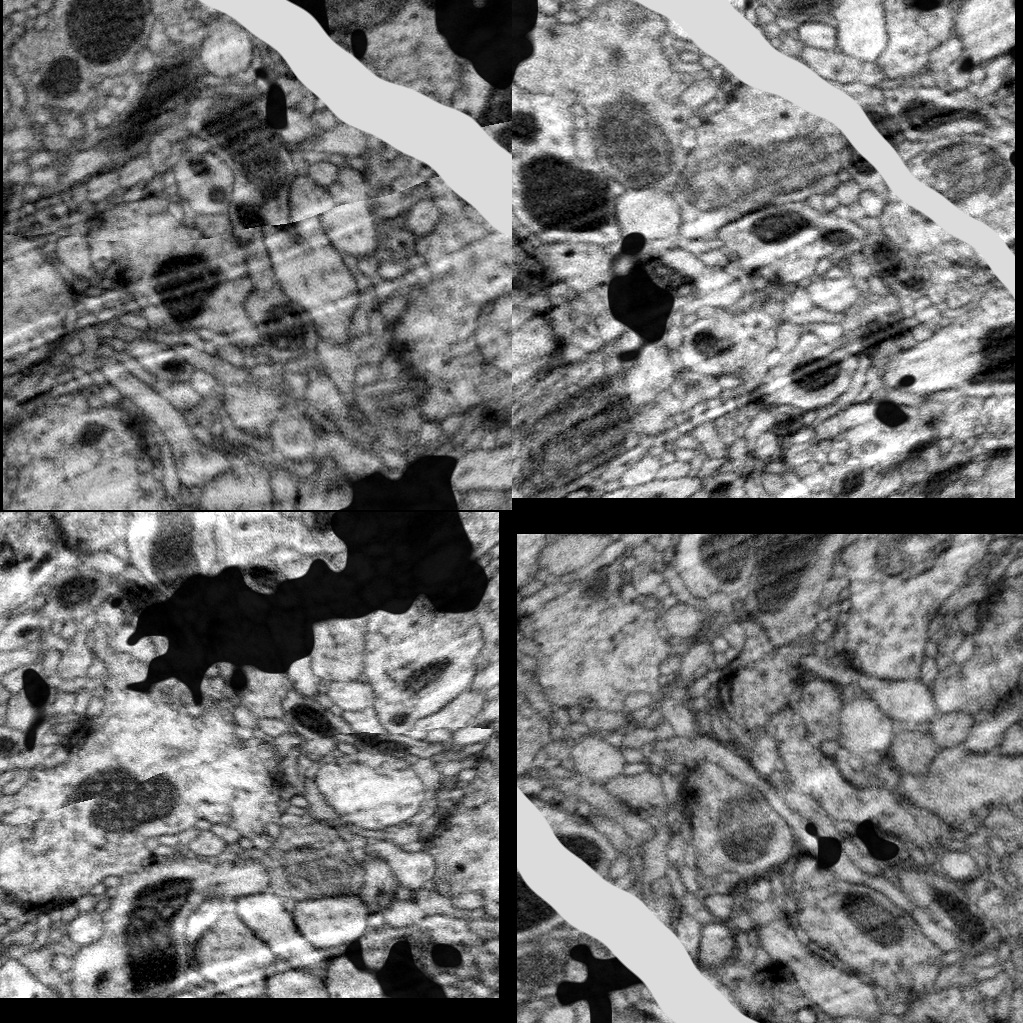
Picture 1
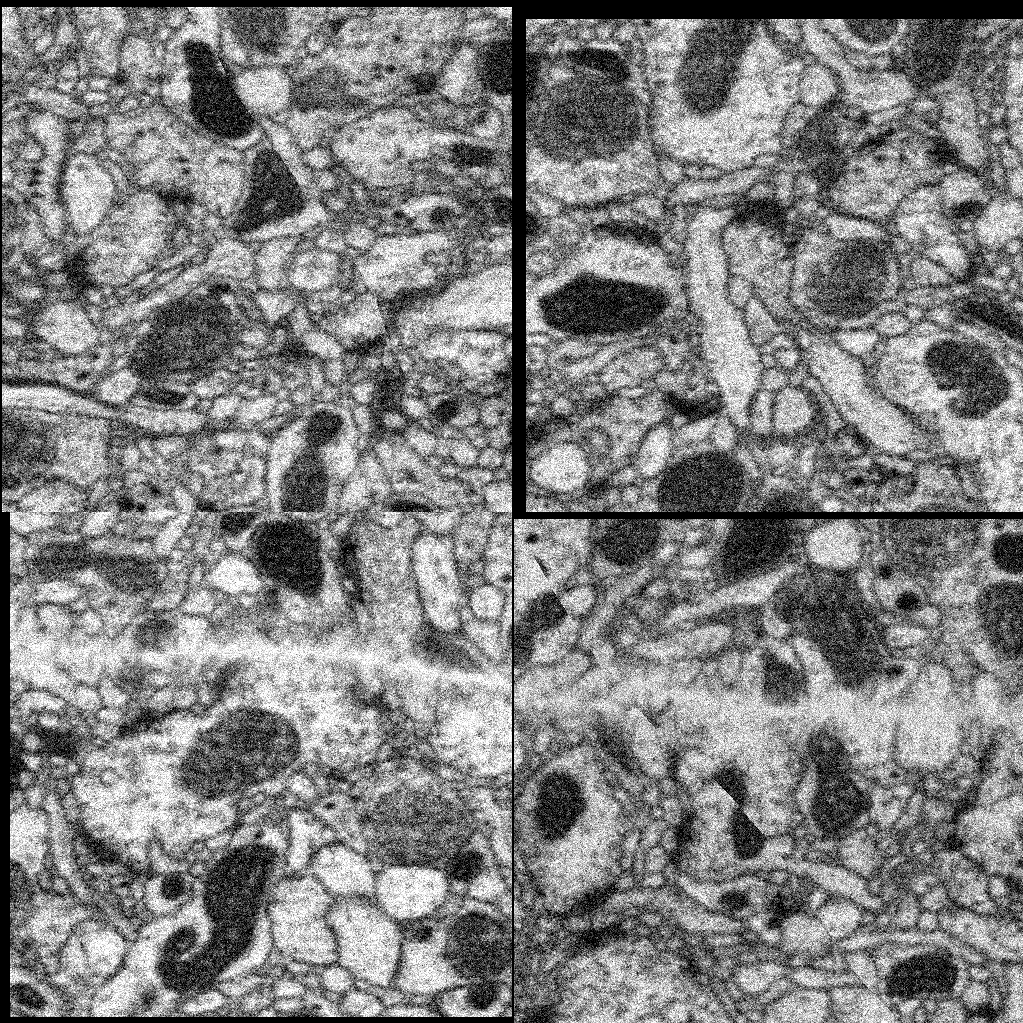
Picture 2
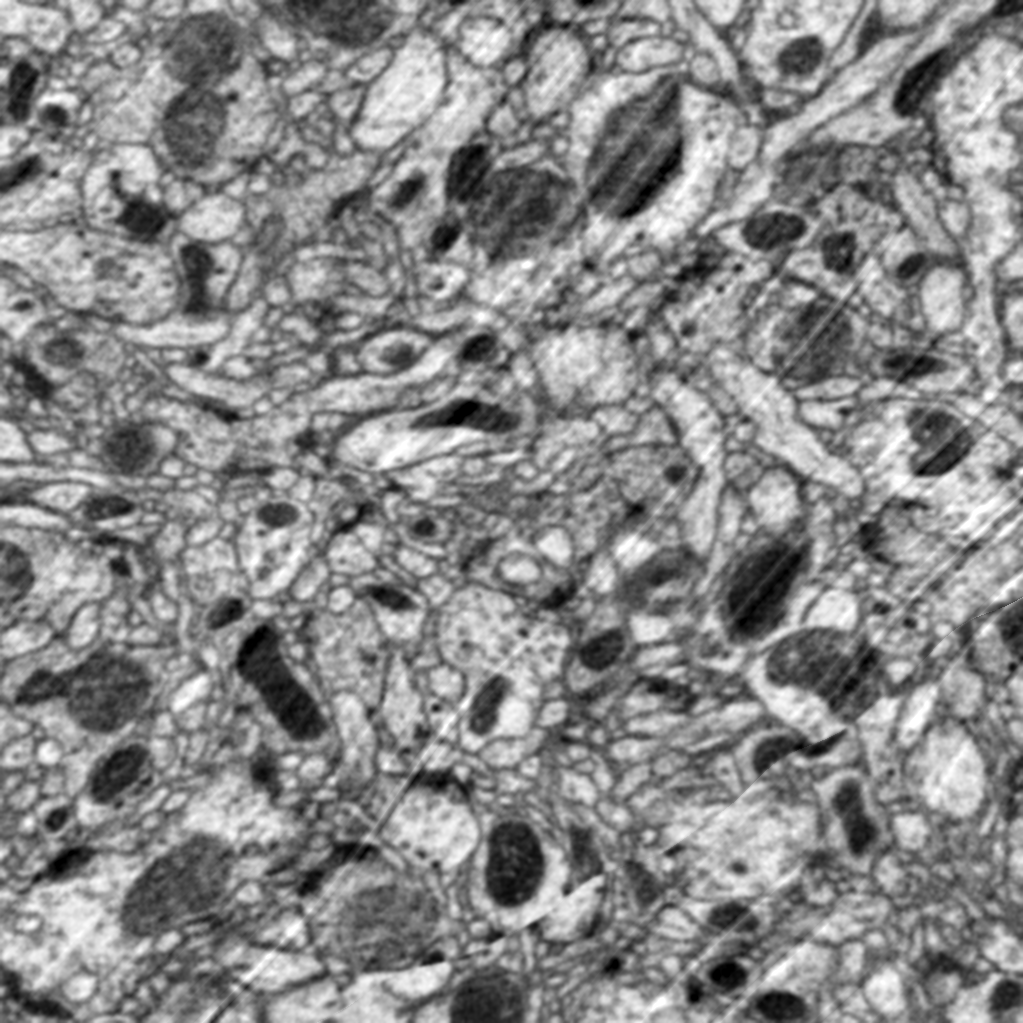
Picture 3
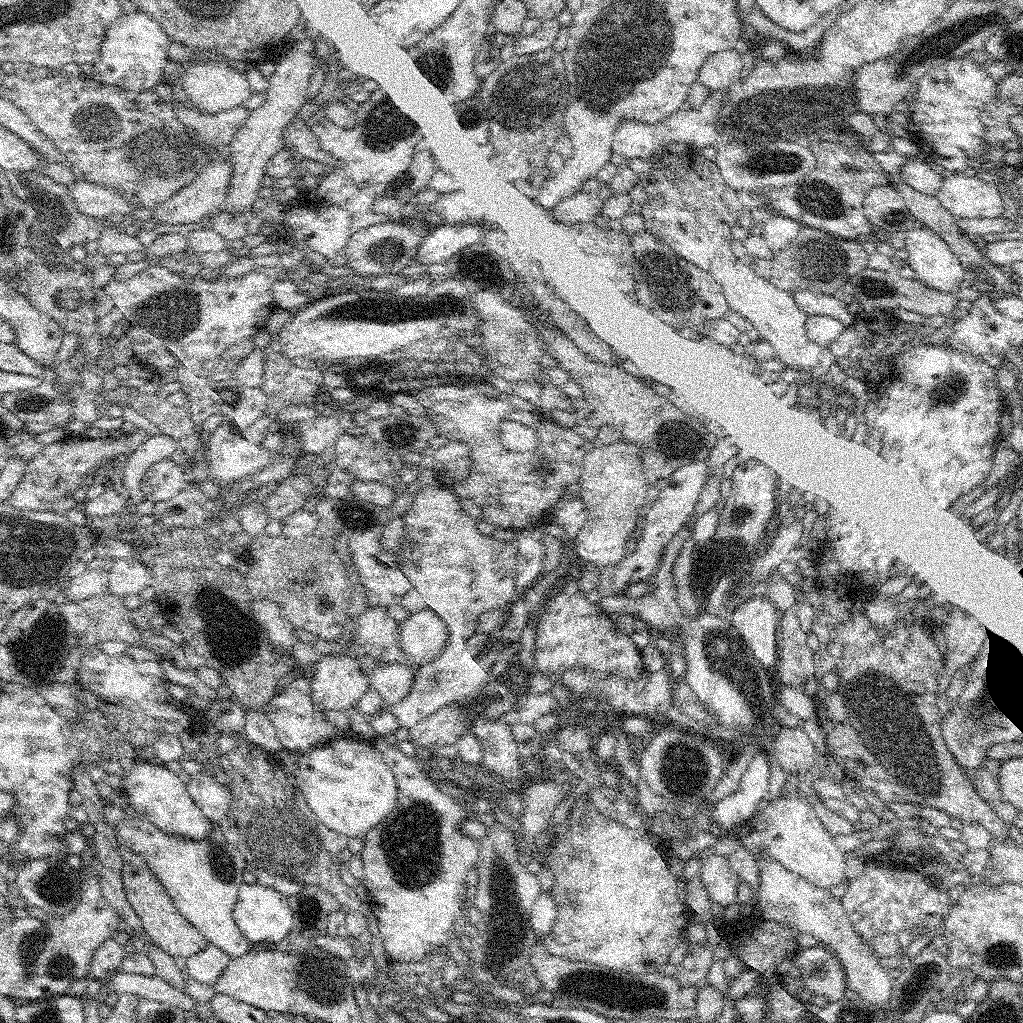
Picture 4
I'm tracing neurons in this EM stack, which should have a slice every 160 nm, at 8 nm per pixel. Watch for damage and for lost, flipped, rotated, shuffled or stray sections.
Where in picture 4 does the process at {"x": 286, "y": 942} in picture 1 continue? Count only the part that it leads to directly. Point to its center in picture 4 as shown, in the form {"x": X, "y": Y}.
{"x": 159, "y": 796}

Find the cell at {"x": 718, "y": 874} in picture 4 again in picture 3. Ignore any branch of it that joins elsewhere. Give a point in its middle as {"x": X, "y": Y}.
{"x": 891, "y": 875}

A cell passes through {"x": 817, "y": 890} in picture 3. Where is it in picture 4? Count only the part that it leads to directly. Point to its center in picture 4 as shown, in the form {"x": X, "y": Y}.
{"x": 694, "y": 969}

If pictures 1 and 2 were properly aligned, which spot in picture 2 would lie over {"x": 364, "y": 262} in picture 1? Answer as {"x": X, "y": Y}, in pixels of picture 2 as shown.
{"x": 932, "y": 746}

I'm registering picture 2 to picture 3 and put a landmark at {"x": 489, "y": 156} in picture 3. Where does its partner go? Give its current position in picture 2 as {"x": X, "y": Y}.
{"x": 554, "y": 69}

